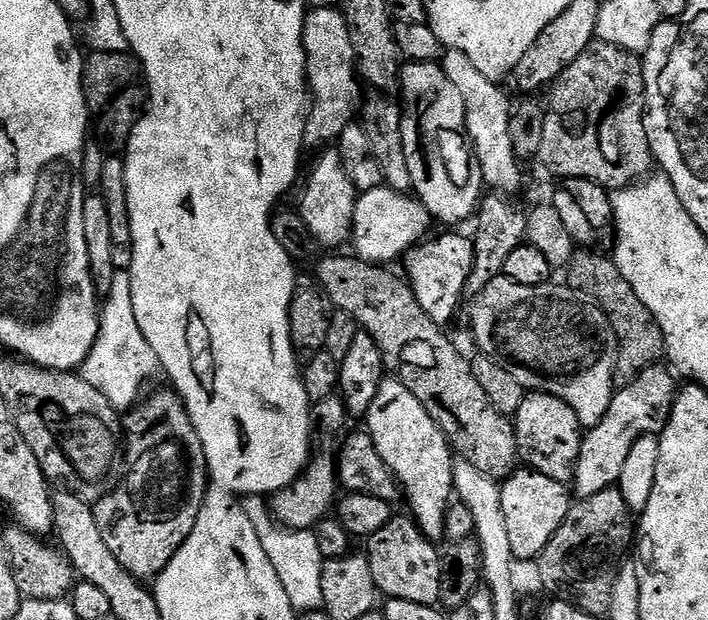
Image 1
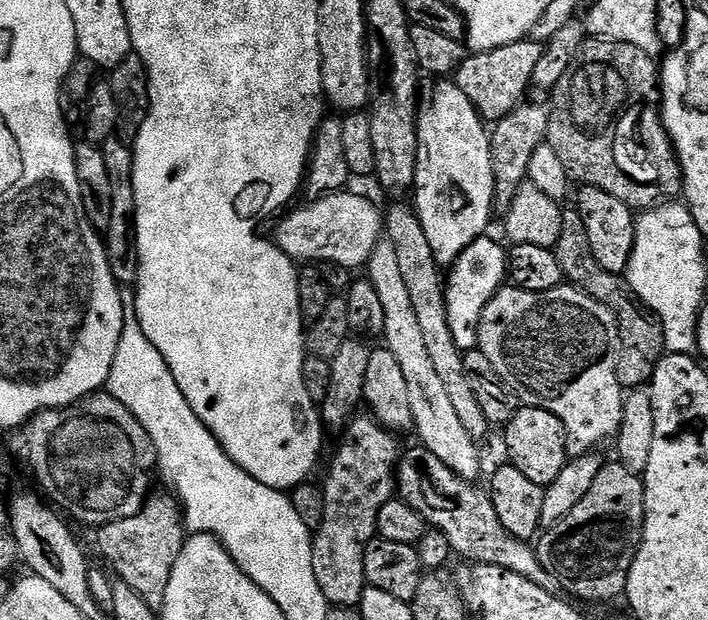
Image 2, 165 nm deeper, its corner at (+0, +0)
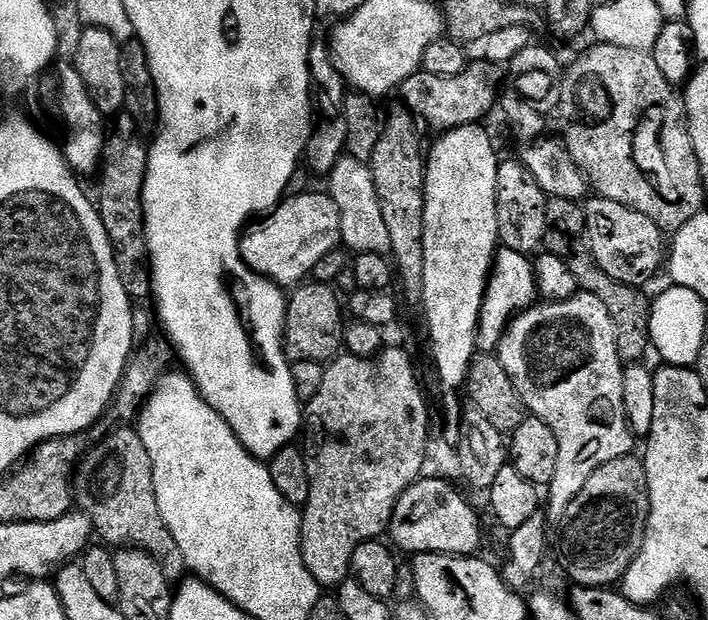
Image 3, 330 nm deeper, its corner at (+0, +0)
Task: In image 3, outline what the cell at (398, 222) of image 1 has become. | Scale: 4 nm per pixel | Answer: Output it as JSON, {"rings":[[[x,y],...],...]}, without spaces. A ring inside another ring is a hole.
{"rings":[[[304,192],[293,200],[285,199],[264,218],[269,220],[262,221],[253,232],[243,233],[240,257],[259,276],[265,276],[281,286],[299,285],[307,281],[314,266],[341,243],[338,206],[334,206],[331,196],[320,192]]]}

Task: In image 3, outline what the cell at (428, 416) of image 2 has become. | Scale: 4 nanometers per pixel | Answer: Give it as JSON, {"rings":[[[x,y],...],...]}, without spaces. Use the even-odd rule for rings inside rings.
{"rings":[[[343,155],[326,177],[327,195],[332,197],[334,206],[340,211],[340,239],[349,253],[369,252],[370,254],[390,253],[390,233],[382,218],[382,206],[378,202],[378,186],[374,186],[374,174],[365,161],[350,155]]]}

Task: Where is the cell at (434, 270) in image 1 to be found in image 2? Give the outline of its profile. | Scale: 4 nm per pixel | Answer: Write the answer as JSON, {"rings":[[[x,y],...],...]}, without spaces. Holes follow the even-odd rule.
{"rings":[[[491,235],[479,236],[446,272],[444,293],[446,294],[446,318],[450,322],[450,334],[454,334],[454,346],[462,353],[477,351],[480,343],[482,314],[494,298],[494,294],[505,287],[508,274],[508,254],[505,245],[491,240]]]}

